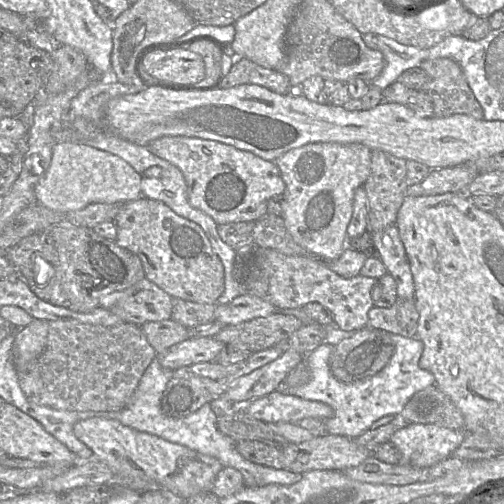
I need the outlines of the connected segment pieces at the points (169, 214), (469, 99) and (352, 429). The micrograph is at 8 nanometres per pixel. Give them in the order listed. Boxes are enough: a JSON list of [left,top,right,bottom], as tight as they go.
[[114,197,224,304],[419,57,484,119],[286,324,435,439]]

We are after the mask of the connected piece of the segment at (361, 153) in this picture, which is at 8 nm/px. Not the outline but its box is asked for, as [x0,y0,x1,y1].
[274,143,372,262]

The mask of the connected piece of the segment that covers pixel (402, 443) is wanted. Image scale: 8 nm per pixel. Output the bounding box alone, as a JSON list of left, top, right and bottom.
[389,423,465,468]

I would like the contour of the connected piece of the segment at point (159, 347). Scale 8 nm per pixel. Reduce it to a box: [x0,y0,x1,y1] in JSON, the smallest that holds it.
[140,319,189,355]

